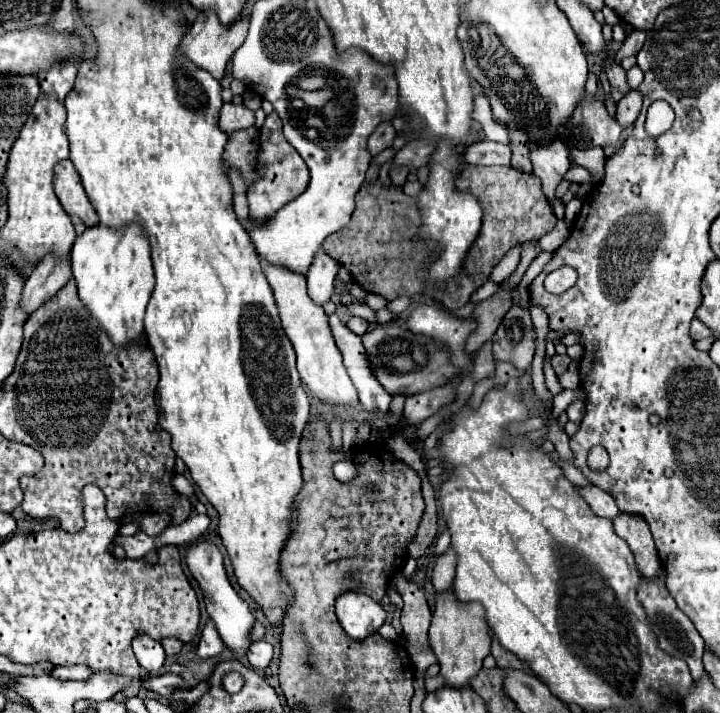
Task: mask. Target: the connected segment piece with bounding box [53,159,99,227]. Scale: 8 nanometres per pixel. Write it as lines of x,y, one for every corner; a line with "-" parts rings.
63,159
55,165
53,185
55,185
55,193
57,193
63,209
69,215
77,215
87,227
99,223
97,211
93,209
83,185
81,185
79,173
69,159

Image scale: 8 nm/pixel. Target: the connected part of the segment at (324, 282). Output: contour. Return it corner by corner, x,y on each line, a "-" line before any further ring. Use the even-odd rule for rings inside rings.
319,251
313,259
313,265
307,271
307,289
309,297
323,305
325,301
331,299
333,293
333,283
339,271
339,263
335,263
327,253

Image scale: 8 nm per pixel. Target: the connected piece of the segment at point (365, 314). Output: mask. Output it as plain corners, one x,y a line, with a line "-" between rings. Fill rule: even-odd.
349,305
349,311
353,315
359,315
363,319
367,319
369,323
377,323
377,313
371,307
367,307
367,305

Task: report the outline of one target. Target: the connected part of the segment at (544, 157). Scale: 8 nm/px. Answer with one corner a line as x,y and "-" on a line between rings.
553,141
551,145
533,145
529,149
529,157
533,163
533,175
541,179
545,197
555,201
555,187
563,181
563,175
571,167
567,147
561,141

